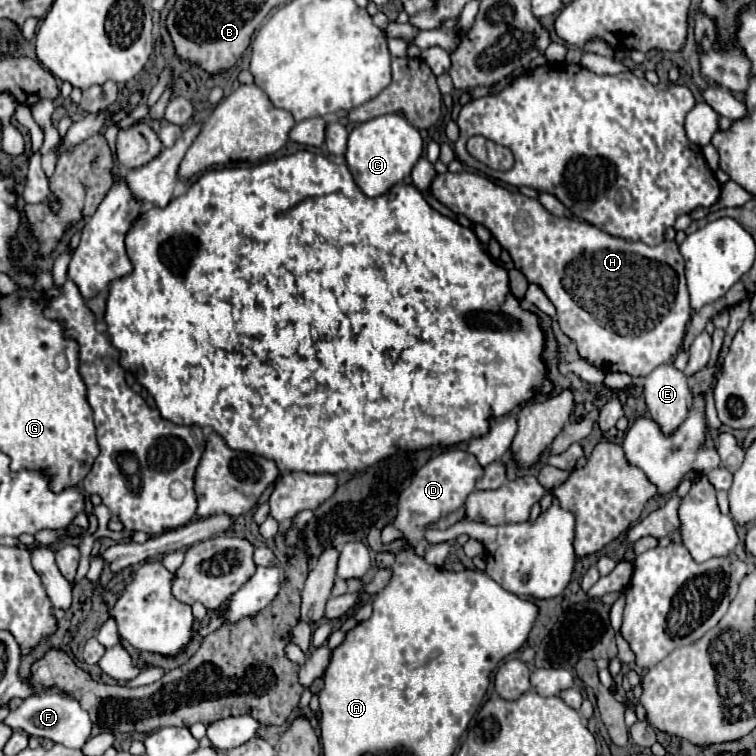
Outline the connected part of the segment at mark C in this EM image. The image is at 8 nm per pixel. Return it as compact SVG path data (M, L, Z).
M384 114L374 120L358 124L348 138L346 162L354 176L354 182L366 196L382 196L394 184L402 182L422 156L422 136L398 114Z

